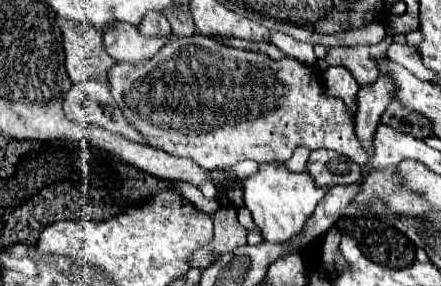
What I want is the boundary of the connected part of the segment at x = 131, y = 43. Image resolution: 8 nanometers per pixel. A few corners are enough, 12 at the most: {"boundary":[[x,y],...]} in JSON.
{"boundary":[[111,24],[105,50],[117,62],[153,58],[169,36],[145,38]]}

